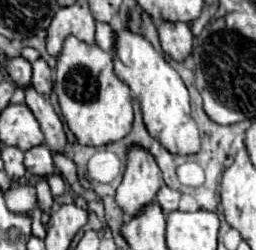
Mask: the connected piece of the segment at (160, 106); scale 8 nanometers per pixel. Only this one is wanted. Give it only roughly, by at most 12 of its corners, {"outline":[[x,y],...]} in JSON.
{"outline":[[116,31],[114,73],[170,153],[200,149],[180,75],[140,33]]}

